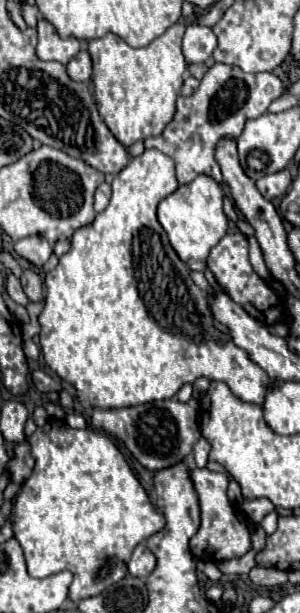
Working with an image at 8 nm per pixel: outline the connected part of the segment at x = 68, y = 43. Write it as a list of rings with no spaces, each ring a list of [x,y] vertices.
[[[44,18],[38,20],[36,54],[40,60],[56,60],[56,62],[66,64],[78,52],[80,52],[80,42],[74,36],[60,38],[56,28],[48,20],[44,20]]]

